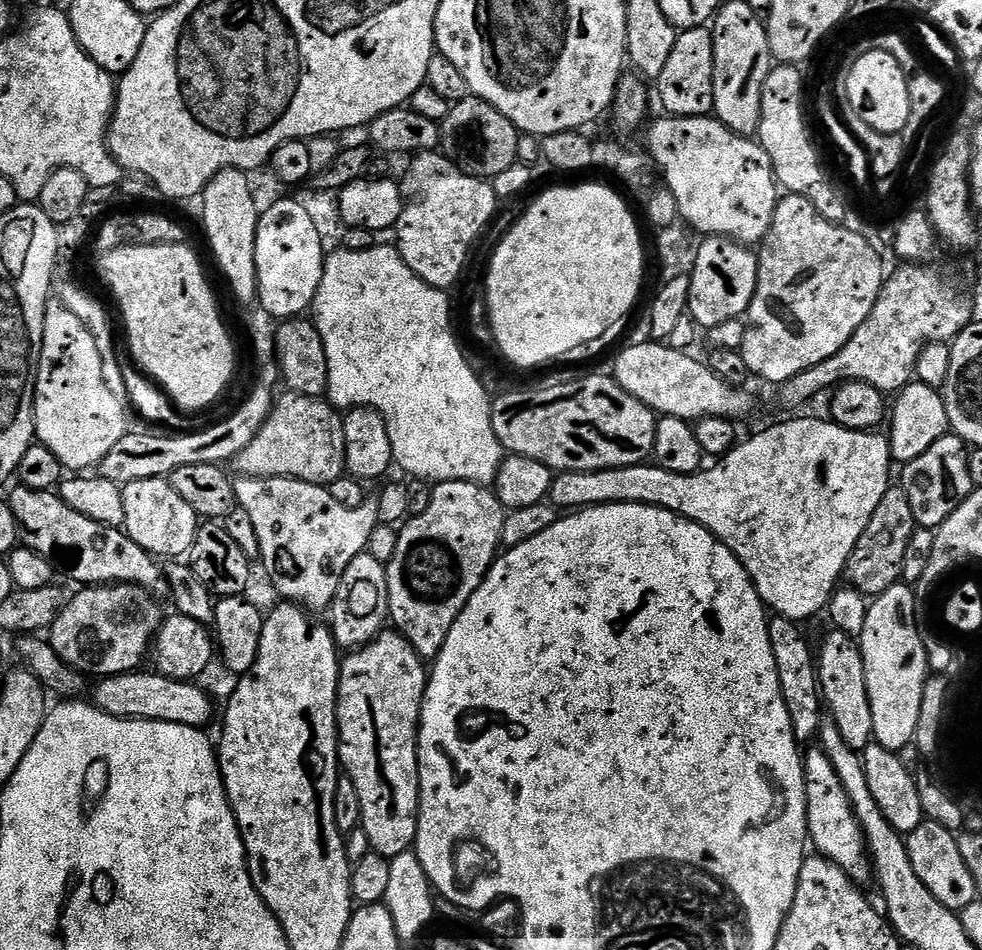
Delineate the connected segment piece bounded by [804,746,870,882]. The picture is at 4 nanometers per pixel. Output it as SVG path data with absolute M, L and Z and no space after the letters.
M812 746L804 756L804 781L806 782L806 802L808 803L808 834L810 844L819 855L834 862L847 876L857 882L864 882L870 876L870 853L866 847L864 831L860 829L858 818L846 798L846 790L830 766L830 758L819 747Z

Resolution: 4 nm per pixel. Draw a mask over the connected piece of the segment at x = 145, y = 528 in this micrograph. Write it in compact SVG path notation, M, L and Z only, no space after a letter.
M142 478L142 482L123 485L122 506L123 531L134 542L138 542L142 550L157 558L184 558L191 553L196 541L198 517L190 502L184 501L167 479Z

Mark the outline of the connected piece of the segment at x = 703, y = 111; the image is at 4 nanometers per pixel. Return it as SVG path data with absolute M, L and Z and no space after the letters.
M711 27L686 28L677 35L674 50L658 81L660 104L669 117L707 116L714 106L714 38Z

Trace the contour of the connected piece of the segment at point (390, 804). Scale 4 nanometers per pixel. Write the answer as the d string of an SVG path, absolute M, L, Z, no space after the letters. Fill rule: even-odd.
M395 630L381 632L363 648L349 651L340 662L336 695L336 730L340 737L338 760L343 771L354 782L362 829L369 839L371 851L379 856L397 856L409 851L416 842L420 821L420 759L416 750L428 677L425 661L413 650L410 642Z

